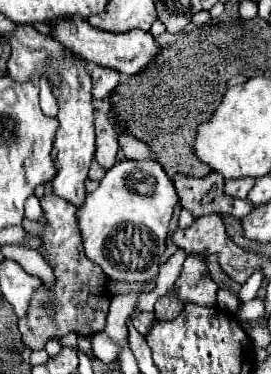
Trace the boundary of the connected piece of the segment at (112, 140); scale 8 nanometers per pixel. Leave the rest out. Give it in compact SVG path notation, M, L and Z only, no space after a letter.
M95 112L95 160L101 164L101 168L109 170L115 164L117 152L119 152L119 144L117 144L117 134L113 124L109 122L107 114L103 112Z

